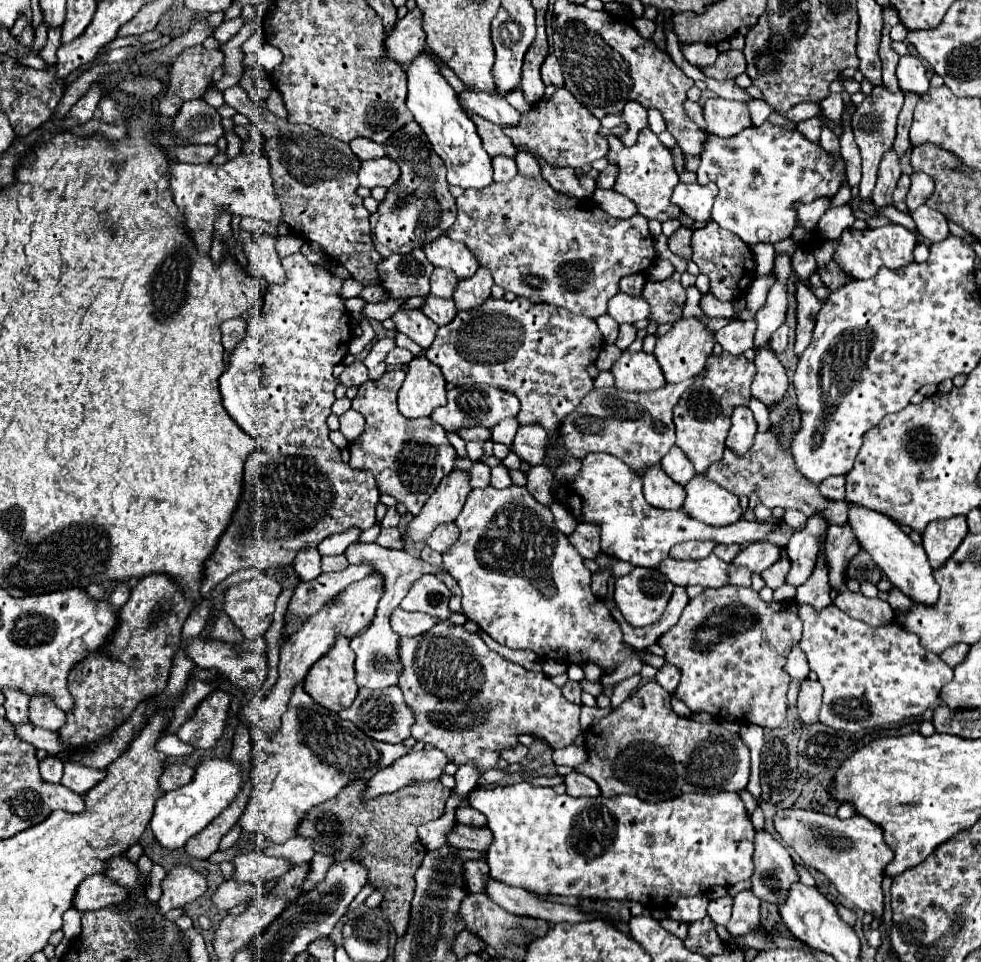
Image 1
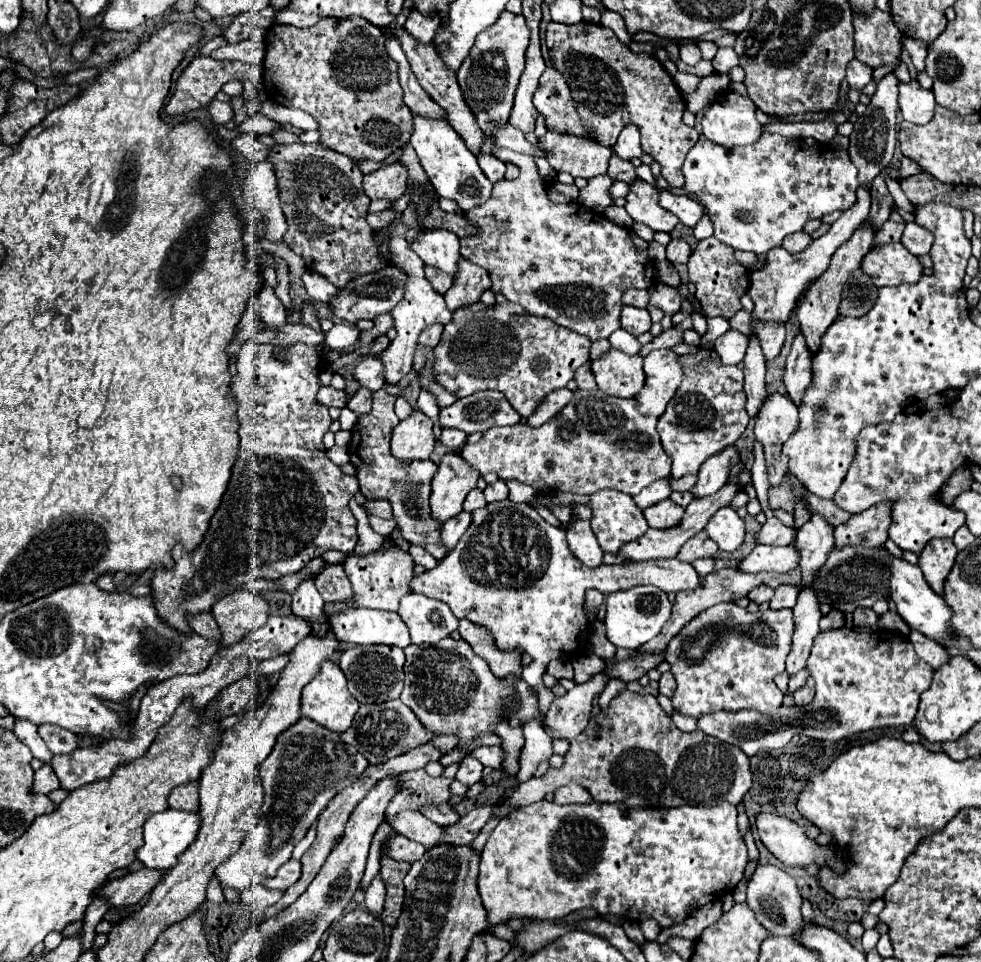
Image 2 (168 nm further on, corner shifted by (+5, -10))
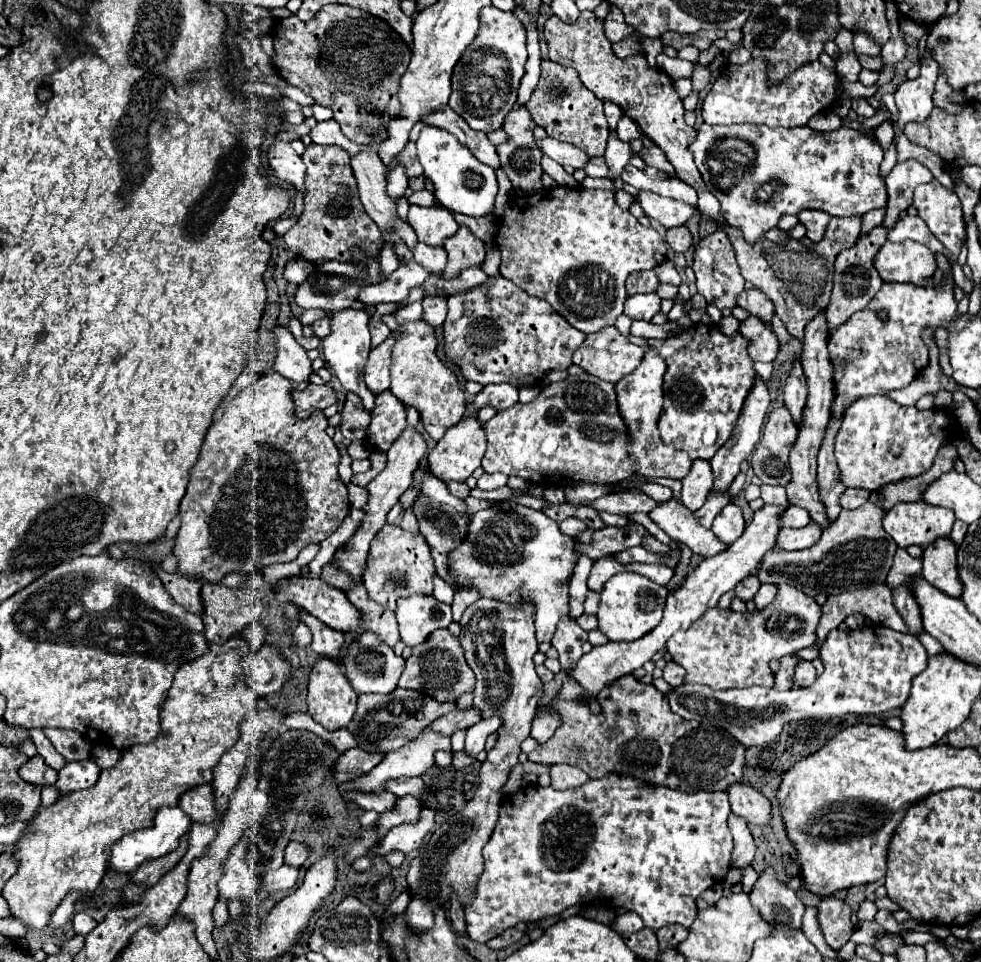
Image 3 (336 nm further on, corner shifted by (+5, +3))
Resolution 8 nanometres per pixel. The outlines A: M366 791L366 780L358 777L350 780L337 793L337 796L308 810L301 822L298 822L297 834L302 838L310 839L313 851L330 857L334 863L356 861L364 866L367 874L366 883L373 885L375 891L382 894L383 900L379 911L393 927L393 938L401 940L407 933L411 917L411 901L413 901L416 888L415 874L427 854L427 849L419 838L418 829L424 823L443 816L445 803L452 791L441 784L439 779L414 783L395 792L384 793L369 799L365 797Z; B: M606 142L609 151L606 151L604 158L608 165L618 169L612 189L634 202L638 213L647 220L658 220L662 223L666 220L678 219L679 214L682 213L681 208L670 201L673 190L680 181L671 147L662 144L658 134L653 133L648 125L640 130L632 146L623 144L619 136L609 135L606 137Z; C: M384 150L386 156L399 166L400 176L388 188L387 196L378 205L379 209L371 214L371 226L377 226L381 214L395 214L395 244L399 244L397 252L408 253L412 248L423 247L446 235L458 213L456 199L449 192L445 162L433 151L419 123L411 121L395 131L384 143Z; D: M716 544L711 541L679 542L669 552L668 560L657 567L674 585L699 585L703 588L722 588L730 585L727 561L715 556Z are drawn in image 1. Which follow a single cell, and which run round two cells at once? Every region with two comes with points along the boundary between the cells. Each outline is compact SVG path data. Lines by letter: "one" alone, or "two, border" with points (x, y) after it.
A: one
B: one
C: one
D: two, border (711, 553), (705, 557), (691, 560), (675, 560), (669, 557)

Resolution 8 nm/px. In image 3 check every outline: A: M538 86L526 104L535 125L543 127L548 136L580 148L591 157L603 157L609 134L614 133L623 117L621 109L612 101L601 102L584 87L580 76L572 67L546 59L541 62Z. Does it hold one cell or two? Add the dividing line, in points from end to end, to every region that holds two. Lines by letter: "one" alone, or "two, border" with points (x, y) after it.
A: two, border (603, 102), (603, 112), (610, 132)

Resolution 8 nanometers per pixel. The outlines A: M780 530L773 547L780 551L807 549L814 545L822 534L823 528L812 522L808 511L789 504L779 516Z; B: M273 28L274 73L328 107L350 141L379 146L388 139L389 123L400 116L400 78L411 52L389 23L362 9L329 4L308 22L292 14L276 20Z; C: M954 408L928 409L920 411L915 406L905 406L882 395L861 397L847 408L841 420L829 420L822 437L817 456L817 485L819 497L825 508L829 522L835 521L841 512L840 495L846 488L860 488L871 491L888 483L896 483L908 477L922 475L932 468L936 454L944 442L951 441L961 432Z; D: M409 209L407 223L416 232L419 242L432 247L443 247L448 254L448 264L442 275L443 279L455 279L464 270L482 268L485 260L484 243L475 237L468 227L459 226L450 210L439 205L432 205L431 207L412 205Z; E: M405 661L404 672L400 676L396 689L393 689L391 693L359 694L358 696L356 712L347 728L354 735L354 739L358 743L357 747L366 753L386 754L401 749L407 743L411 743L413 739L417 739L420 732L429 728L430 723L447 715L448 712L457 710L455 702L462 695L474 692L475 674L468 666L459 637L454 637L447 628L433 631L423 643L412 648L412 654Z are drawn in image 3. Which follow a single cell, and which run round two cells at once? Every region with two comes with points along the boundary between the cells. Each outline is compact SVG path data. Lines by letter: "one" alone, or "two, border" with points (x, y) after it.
A: two, border (811, 522), (805, 526), (781, 528)
B: one
C: two, border (841, 420), (834, 437), (834, 457), (840, 481), (846, 487)
D: two, border (459, 226), (455, 233), (442, 243), (443, 246)
E: two, border (397, 687), (422, 691), (440, 701), (454, 703)

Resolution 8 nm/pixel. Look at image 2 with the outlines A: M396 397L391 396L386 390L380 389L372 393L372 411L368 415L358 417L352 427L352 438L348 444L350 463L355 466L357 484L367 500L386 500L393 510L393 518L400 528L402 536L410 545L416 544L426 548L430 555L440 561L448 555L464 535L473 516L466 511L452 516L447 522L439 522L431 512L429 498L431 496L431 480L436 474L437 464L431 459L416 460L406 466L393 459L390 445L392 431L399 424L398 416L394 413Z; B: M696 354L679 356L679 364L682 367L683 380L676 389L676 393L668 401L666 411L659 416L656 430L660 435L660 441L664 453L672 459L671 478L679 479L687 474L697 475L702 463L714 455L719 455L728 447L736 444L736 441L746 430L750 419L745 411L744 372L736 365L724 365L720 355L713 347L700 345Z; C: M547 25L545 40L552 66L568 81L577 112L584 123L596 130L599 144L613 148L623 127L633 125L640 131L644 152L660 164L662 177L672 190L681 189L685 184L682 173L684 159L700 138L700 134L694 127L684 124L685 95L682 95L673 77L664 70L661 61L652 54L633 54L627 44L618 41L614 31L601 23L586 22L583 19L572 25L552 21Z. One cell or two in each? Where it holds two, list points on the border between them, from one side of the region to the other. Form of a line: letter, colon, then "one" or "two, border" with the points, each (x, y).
A: two, border (443, 523), (440, 537), (449, 549)
B: one
C: one

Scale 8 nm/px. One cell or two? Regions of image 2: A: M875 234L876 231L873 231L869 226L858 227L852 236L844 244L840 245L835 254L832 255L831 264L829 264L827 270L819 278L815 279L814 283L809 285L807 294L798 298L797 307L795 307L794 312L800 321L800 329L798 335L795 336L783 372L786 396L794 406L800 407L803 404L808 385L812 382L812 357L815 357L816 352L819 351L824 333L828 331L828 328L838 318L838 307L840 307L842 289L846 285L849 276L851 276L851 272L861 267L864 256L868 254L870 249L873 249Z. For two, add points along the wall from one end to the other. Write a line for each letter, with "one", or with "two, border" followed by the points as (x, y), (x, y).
A: two, border (799, 333), (803, 336), (807, 349), (813, 356)

